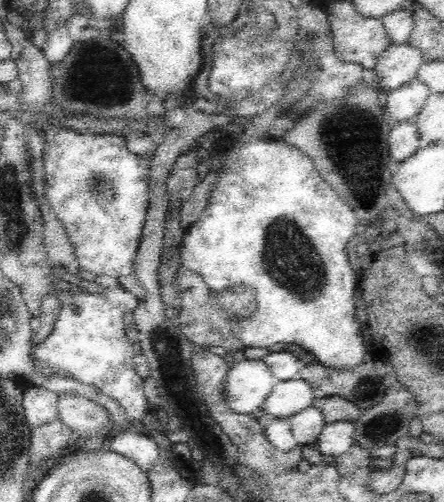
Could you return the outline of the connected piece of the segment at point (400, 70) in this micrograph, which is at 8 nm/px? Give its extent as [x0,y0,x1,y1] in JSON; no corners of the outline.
[373,43,423,93]

